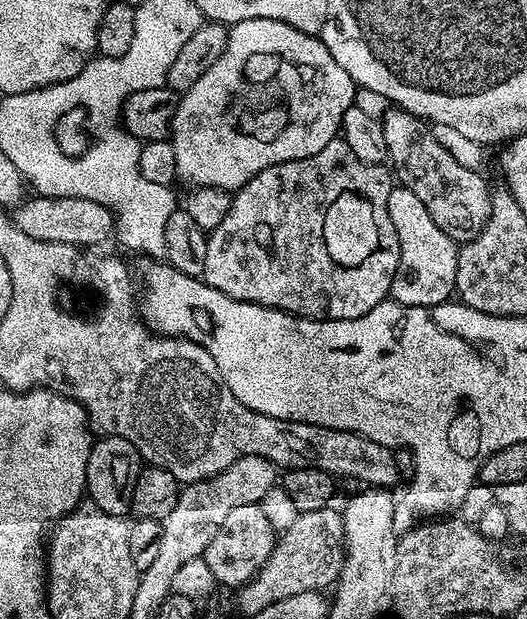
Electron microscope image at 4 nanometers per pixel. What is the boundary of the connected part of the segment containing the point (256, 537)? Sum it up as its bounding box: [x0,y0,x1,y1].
[203,503,277,590]

